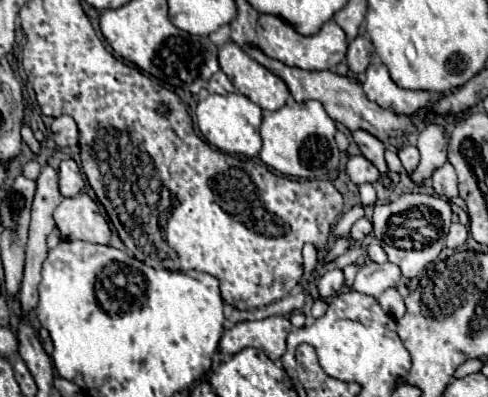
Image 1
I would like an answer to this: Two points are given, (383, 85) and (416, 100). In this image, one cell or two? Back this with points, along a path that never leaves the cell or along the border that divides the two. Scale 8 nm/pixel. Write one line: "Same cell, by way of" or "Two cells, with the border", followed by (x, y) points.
Same cell, by way of (399, 94)

